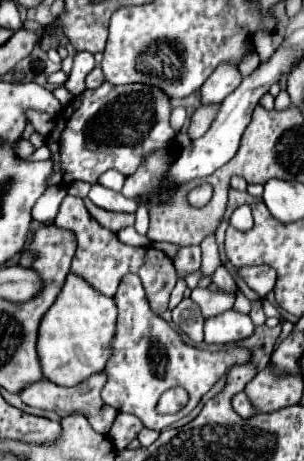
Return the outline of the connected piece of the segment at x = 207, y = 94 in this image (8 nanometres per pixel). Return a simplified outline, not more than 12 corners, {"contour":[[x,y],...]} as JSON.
{"contour":[[219,66],[201,88],[201,104],[221,104],[241,82]]}

